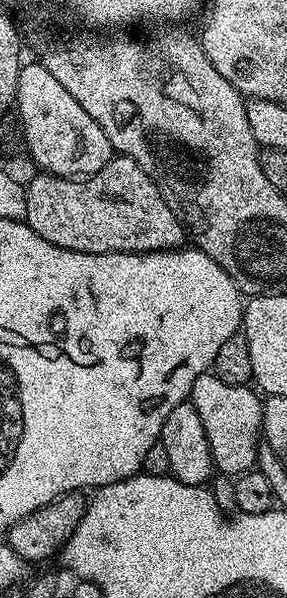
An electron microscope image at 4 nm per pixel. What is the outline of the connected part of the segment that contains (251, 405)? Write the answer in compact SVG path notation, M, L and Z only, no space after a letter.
M212 373L196 377L196 381L190 390L188 401L196 409L196 413L200 413L200 422L204 425L204 433L208 439L208 449L212 453L212 461L215 468L223 476L237 477L243 475L246 471L251 470L257 461L257 451L260 446L260 440L263 438L263 400L261 398L258 399L259 392L257 390L254 390L255 392L250 390L249 386L224 385L224 381L220 381L220 377L216 377Z

